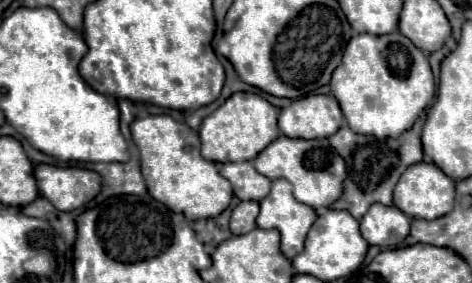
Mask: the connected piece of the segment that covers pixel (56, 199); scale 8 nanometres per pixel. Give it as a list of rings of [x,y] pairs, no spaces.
[[[37,165],[35,179],[41,195],[59,211],[73,211],[101,191],[101,177],[89,169]]]

